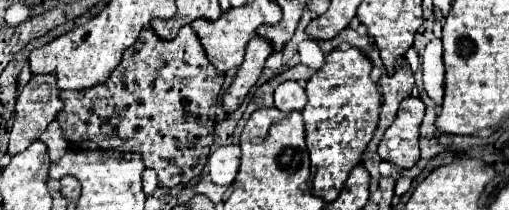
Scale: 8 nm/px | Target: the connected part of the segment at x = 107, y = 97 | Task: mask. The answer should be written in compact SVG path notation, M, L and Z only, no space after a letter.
M184 26L180 28L178 36L168 42L168 40L162 40L162 38L156 38L156 34L152 34L152 28L144 28L140 32L140 38L134 42L134 46L130 46L122 60L120 60L120 66L116 66L116 70L108 76L108 82L104 82L104 86L92 86L92 90L62 90L60 92L60 100L64 102L64 110L58 114L58 124L62 126L64 130L64 138L74 146L74 148L84 148L84 150L126 150L126 152L140 152L142 158L144 158L144 164L146 168L152 168L156 170L158 174L158 180L160 180L160 186L166 186L166 188L172 188L172 186L178 186L178 184L188 184L192 182L194 178L198 178L202 174L202 168L206 164L206 158L210 154L210 146L214 144L214 124L216 124L216 104L218 104L218 94L220 94L220 88L222 88L222 82L224 82L224 74L216 72L214 66L208 62L206 54L204 54L204 48L200 46L200 40L196 38L196 32L190 28L190 26Z

